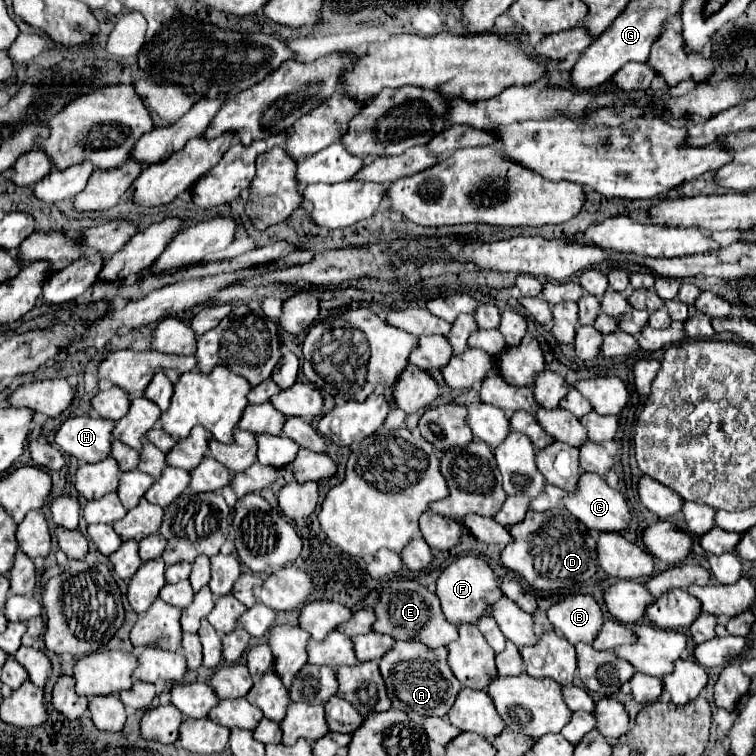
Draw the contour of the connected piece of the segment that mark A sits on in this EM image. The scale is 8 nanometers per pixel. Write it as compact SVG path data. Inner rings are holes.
M397 641L393 651L389 651L381 659L381 675L387 683L389 699L395 709L409 713L413 719L417 717L447 717L455 697L463 689L459 679L453 675L447 663L447 647L439 647L437 651L427 649L423 643L413 641Z

